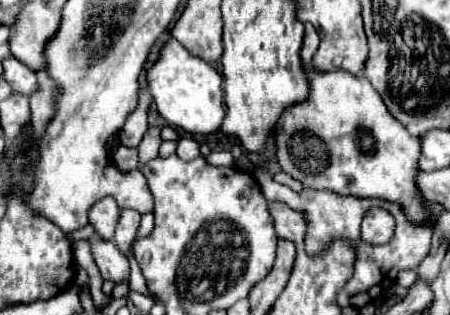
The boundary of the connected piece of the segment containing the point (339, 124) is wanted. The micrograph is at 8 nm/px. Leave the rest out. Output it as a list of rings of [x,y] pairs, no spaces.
[[[314,67],[304,69],[310,95],[306,101],[290,105],[274,125],[274,143],[280,169],[292,179],[300,181],[304,189],[334,191],[338,195],[354,197],[378,197],[386,201],[400,203],[410,221],[420,221],[424,217],[422,195],[414,185],[414,175],[418,171],[420,141],[412,137],[386,109],[378,91],[370,85],[366,77],[346,75],[346,71],[314,71]]]

